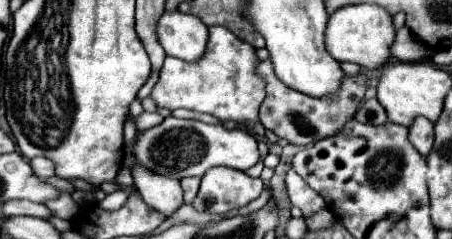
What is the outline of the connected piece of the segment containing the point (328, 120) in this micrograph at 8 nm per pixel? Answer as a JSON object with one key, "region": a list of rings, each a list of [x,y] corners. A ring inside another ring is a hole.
{"region":[[[269,60],[259,62],[257,74],[261,74],[267,80],[267,96],[259,110],[259,118],[261,118],[263,126],[267,130],[275,132],[279,138],[283,138],[291,144],[299,144],[299,146],[307,146],[311,142],[317,142],[317,140],[323,140],[323,138],[335,134],[335,130],[339,130],[339,126],[343,126],[349,118],[355,116],[357,106],[365,98],[365,90],[367,90],[363,72],[359,72],[355,78],[345,76],[339,94],[335,94],[331,98],[307,98],[305,94],[299,94],[299,92],[287,88],[277,78],[273,64]]]}

